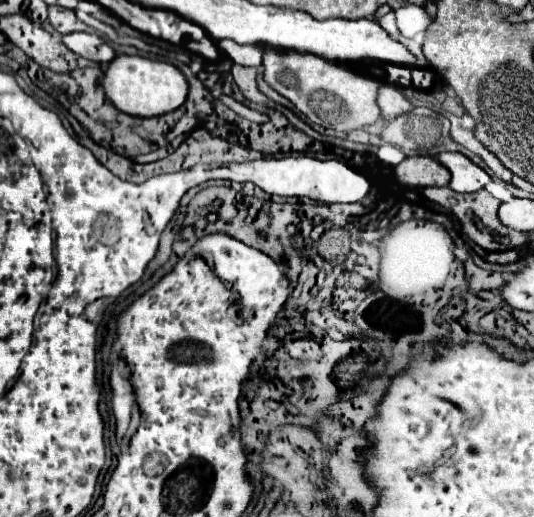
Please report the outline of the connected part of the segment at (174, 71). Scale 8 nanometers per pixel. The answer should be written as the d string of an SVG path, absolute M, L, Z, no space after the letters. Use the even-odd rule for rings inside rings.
M119 55L109 63L103 89L119 111L133 117L157 117L171 113L185 103L189 83L185 75L171 63L153 61L139 55Z

